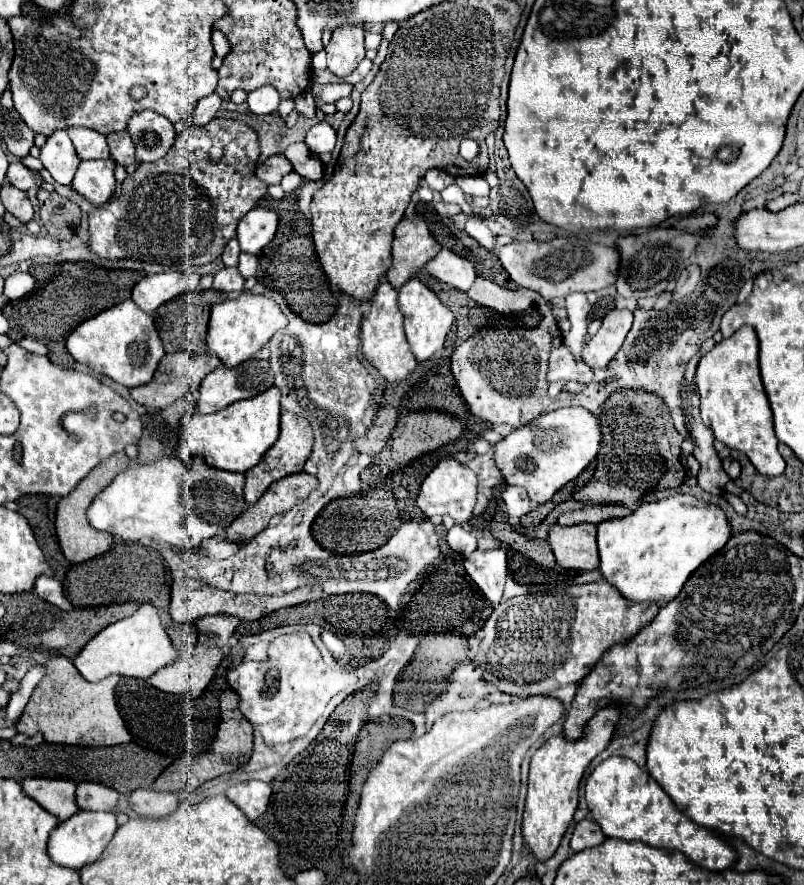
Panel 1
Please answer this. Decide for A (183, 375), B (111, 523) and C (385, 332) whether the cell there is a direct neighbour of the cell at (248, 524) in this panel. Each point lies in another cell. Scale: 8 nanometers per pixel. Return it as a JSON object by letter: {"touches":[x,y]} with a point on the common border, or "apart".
{"A":"apart","B":{"touches":[236,518]},"C":"apart"}

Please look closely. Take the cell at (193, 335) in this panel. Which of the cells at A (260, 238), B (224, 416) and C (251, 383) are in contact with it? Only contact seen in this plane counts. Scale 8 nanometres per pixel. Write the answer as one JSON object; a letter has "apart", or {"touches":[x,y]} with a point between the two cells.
{"A":"apart","B":"apart","C":"apart"}

